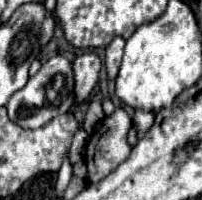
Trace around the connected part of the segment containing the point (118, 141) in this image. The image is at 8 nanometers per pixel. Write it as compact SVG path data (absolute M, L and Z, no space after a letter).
M115 107L115 111L103 119L101 127L89 137L85 163L89 169L89 183L101 181L105 175L121 165L131 147L127 143L127 133L131 129L131 117L125 113L123 107Z

